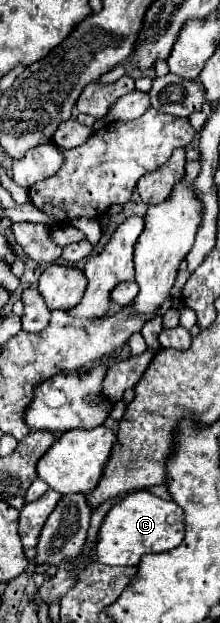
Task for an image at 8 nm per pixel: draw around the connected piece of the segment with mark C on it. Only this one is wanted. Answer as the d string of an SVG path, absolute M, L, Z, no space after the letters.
M148 491L128 493L104 517L98 533L96 561L104 565L138 565L146 553L162 553L184 541L184 513L174 501L164 501Z

